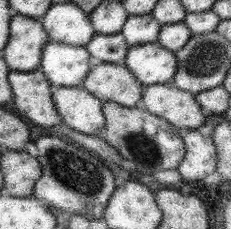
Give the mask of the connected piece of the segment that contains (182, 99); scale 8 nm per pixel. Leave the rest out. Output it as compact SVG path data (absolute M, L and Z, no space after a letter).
M169 83L145 86L139 105L181 131L196 130L205 123L206 113L198 106L194 94Z

